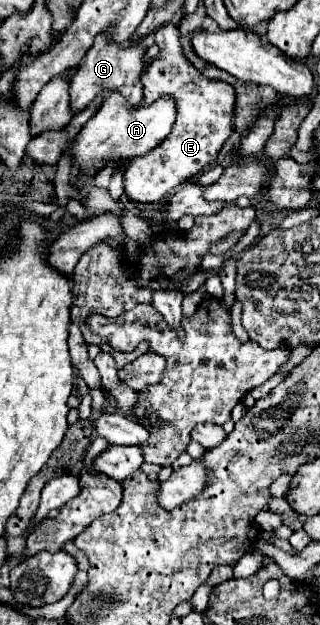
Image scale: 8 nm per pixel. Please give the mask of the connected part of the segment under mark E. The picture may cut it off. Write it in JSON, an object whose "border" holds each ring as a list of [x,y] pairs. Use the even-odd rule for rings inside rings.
{"border":[[[164,24],[156,30],[160,54],[142,72],[143,101],[147,106],[162,96],[176,100],[176,122],[166,140],[142,158],[134,158],[124,174],[124,192],[132,202],[158,202],[172,188],[190,180],[204,170],[220,152],[226,138],[232,134],[236,92],[230,84],[208,80],[184,58],[180,32],[174,24]]]}

